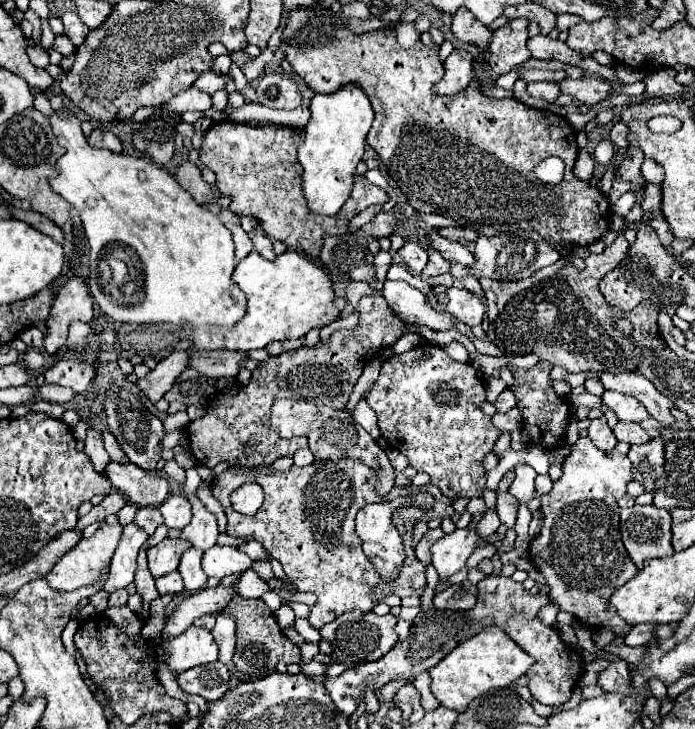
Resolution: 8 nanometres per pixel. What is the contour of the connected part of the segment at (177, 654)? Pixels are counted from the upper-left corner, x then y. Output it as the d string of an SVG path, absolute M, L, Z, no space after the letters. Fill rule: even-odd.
M189 626L183 634L169 642L169 668L175 672L185 672L193 666L215 662L219 656L217 642L207 628Z

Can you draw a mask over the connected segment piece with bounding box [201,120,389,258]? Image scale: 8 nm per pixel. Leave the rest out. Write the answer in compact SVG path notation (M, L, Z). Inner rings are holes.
M223 120L207 130L201 146L201 162L215 172L215 184L219 192L231 198L229 210L233 210L235 214L257 218L263 232L271 240L281 240L287 244L287 248L297 250L307 258L317 258L325 234L347 232L353 216L357 216L367 206L385 204L389 196L385 190L369 184L365 176L355 174L353 190L335 216L319 216L311 212L303 194L301 164L297 160L297 146L301 142L301 128L261 128Z

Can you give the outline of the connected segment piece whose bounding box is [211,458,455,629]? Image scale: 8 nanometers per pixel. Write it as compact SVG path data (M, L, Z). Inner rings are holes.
M339 458L337 462L311 464L305 468L291 466L287 472L255 476L255 482L265 492L265 500L263 506L253 516L235 512L229 498L231 492L235 492L239 486L247 482L253 482L253 472L241 468L237 470L237 474L235 472L219 474L211 484L213 496L223 504L227 514L227 534L235 538L255 536L255 540L265 546L267 554L281 562L285 576L295 582L295 588L299 592L317 594L317 602L310 608L308 617L313 622L310 624L316 629L320 629L327 622L327 618L335 620L339 614L347 610L359 608L371 612L375 604L369 594L373 592L381 596L393 592L393 588L397 586L425 588L425 566L421 566L421 562L417 562L415 558L415 552L411 548L411 534L413 524L419 520L427 520L427 514L421 512L417 506L403 506L401 510L397 510L395 526L403 538L405 562L399 570L399 576L393 582L381 582L381 574L377 574L369 558L365 558L365 552L361 550L361 538L357 538L355 532L355 516L363 506L373 502L387 502L399 496L429 492L435 500L431 508L432 516L443 519L455 513L452 500L431 483L420 487L412 485L409 489L395 485L385 498L379 498L379 494L375 492L377 472L365 466L361 460L353 458Z

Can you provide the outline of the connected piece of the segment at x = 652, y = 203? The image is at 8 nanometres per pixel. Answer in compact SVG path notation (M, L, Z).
M647 184L647 192L643 194L643 214L661 216L661 188L659 184Z

